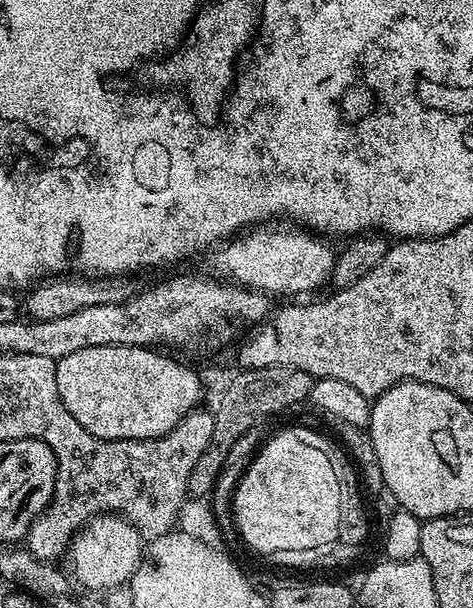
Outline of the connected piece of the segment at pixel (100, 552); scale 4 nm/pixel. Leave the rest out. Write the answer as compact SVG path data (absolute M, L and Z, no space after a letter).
M102 513L92 518L78 532L70 545L69 559L75 574L74 579L91 592L107 592L111 588L126 585L141 564L145 544L141 533L126 517Z

